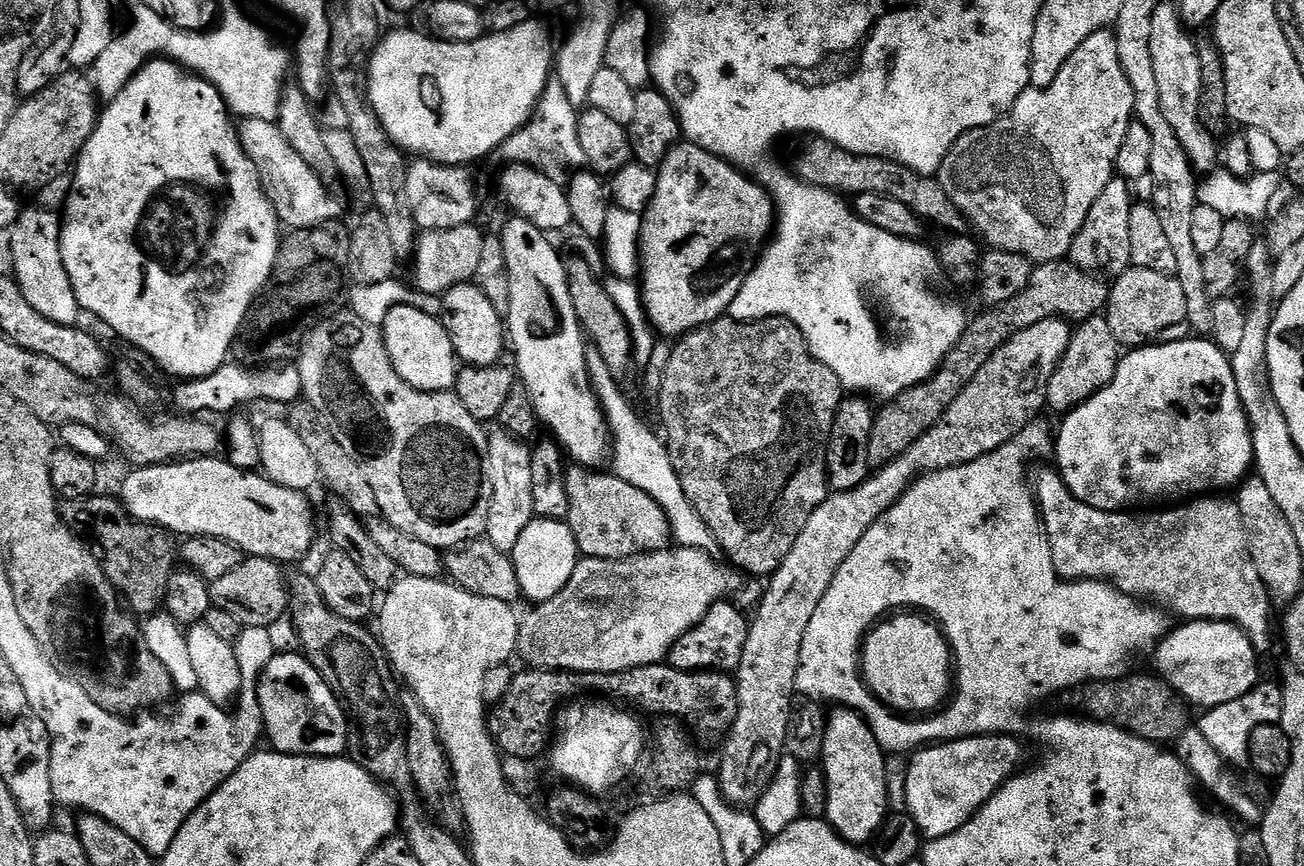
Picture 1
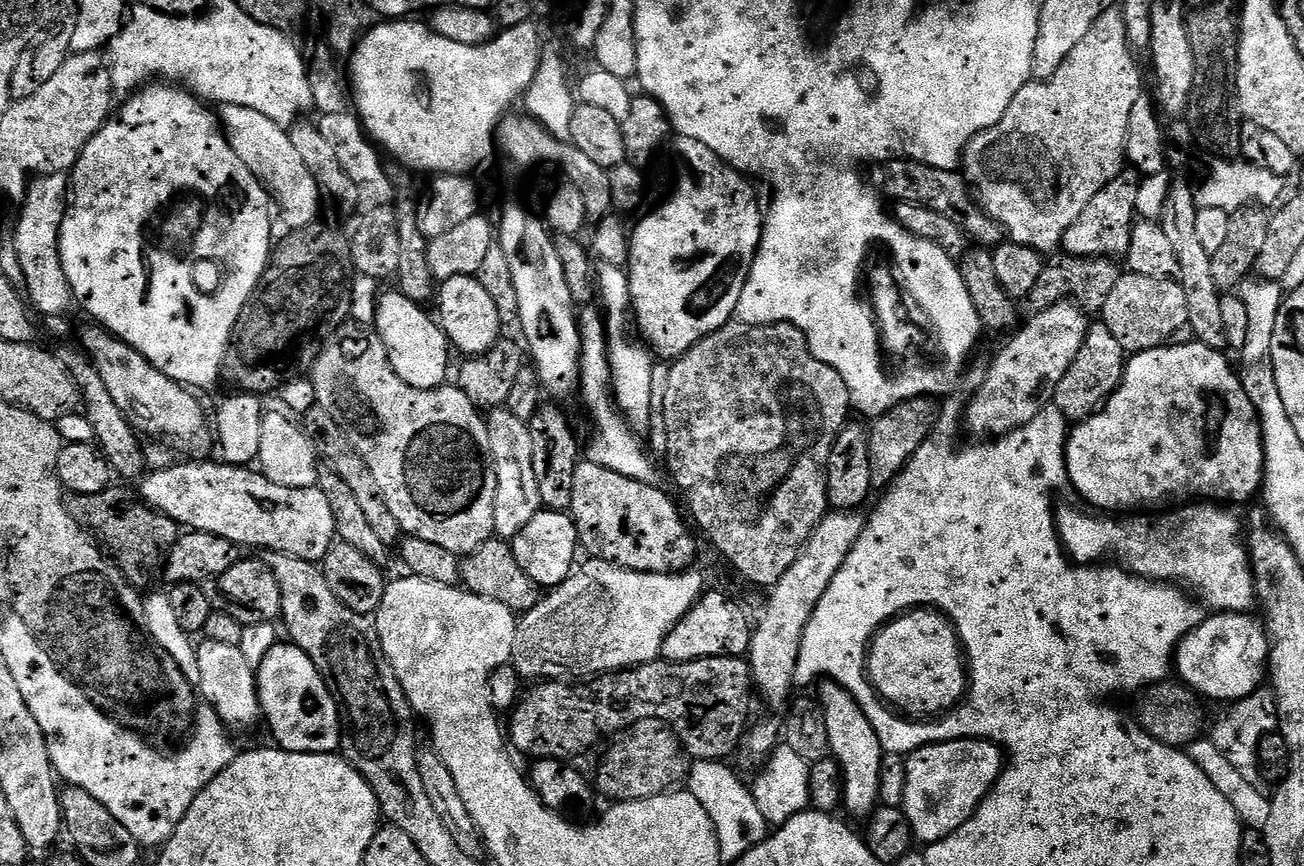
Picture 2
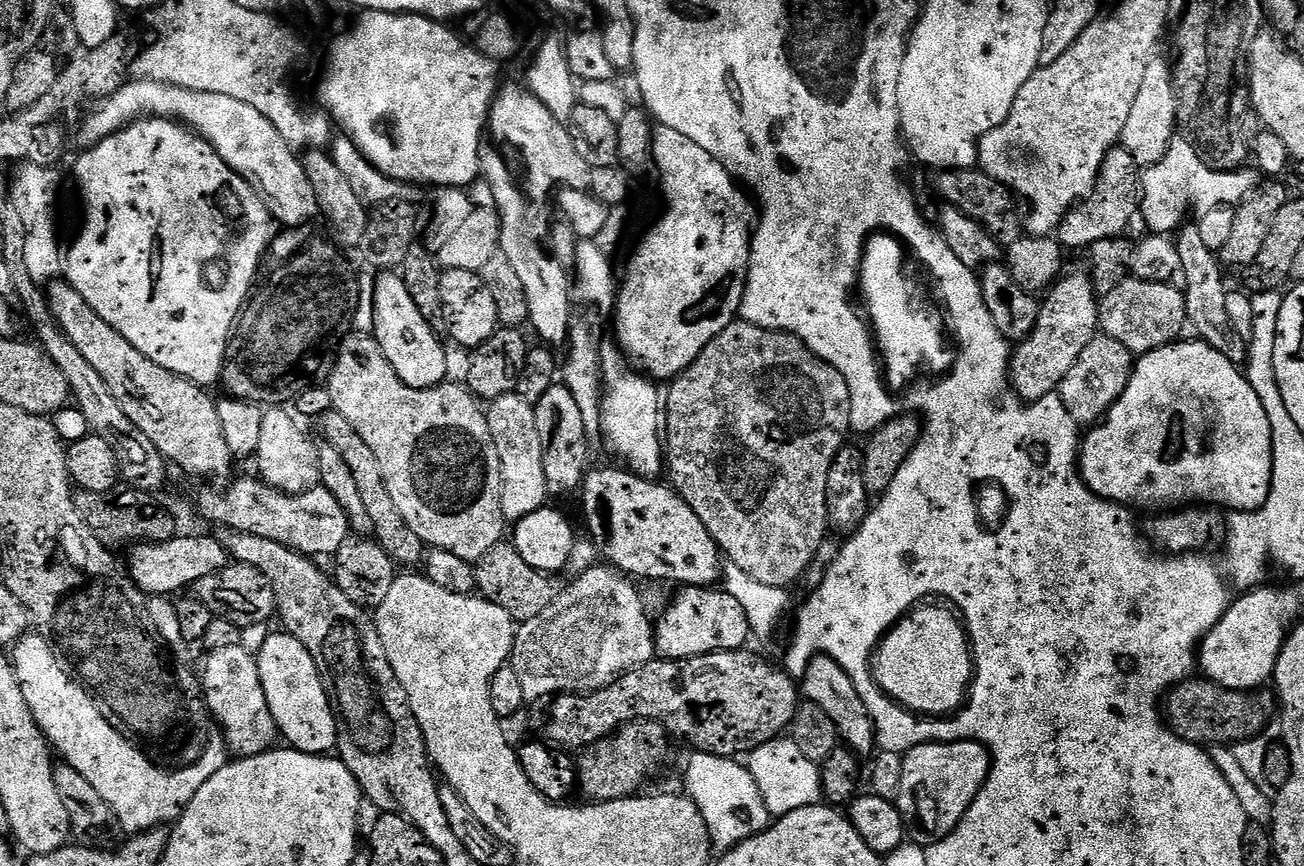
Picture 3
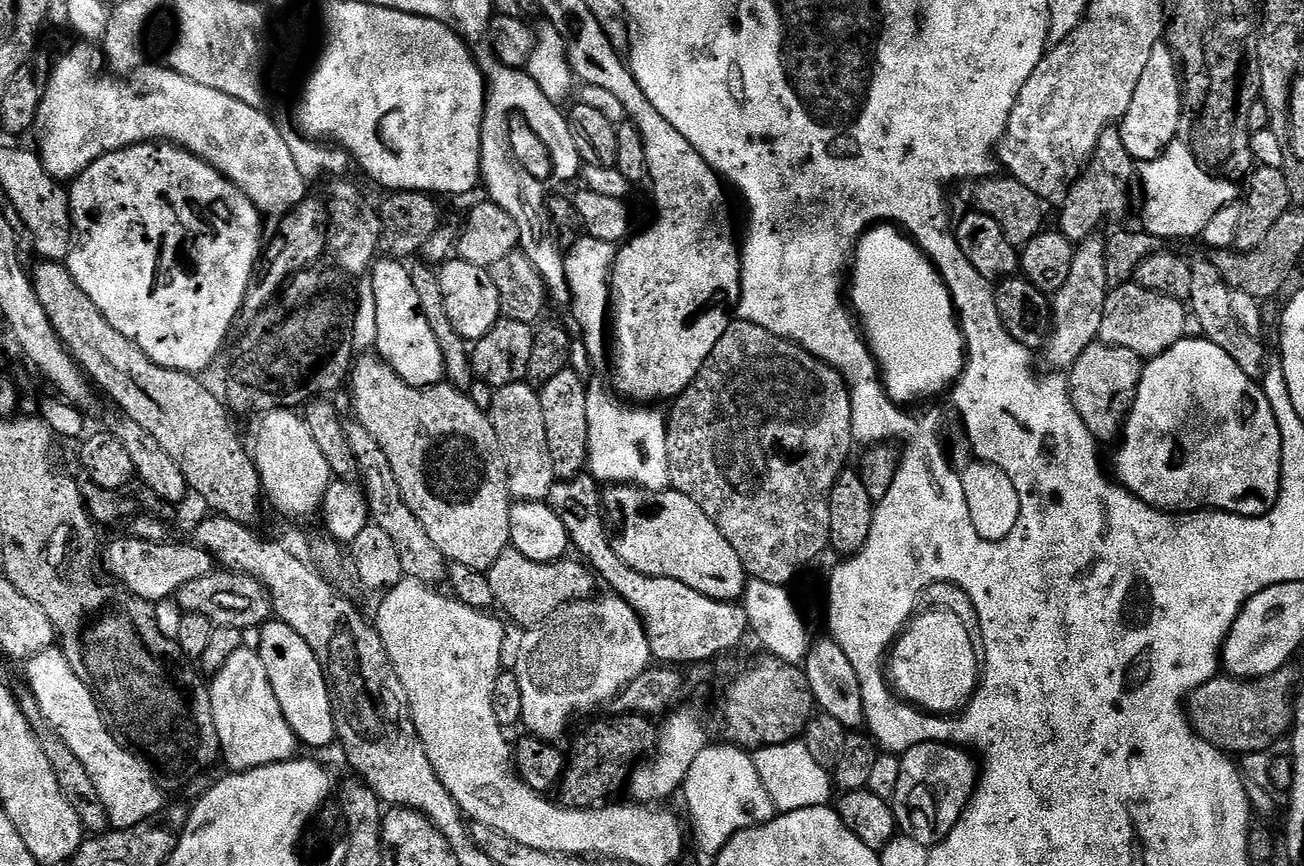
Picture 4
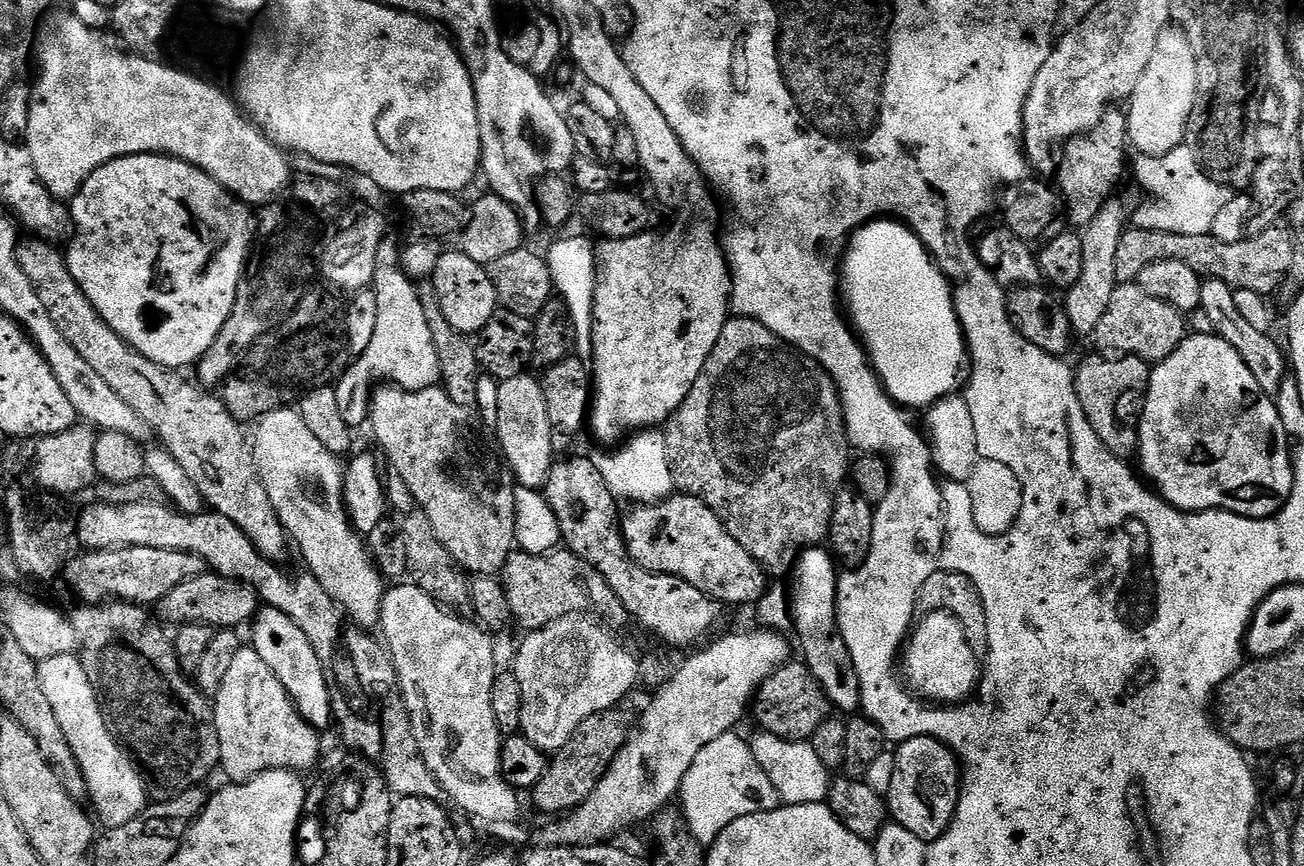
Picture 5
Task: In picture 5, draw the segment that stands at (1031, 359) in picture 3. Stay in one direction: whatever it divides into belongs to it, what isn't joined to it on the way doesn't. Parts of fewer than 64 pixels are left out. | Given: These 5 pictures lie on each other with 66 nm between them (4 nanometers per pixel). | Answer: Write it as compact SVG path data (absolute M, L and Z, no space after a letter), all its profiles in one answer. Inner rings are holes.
M1120 198L1107 200L1098 210L1093 220L1082 229L1082 274L1074 286L1067 289L1068 300L1063 301L1068 312L1073 333L1091 337L1095 333L1098 322L1102 322L1102 314L1106 314L1106 306L1110 306L1110 294L1116 289L1114 261L1118 254L1118 242L1130 220L1130 212L1124 209ZM1128 220L1128 221L1127 221Z

